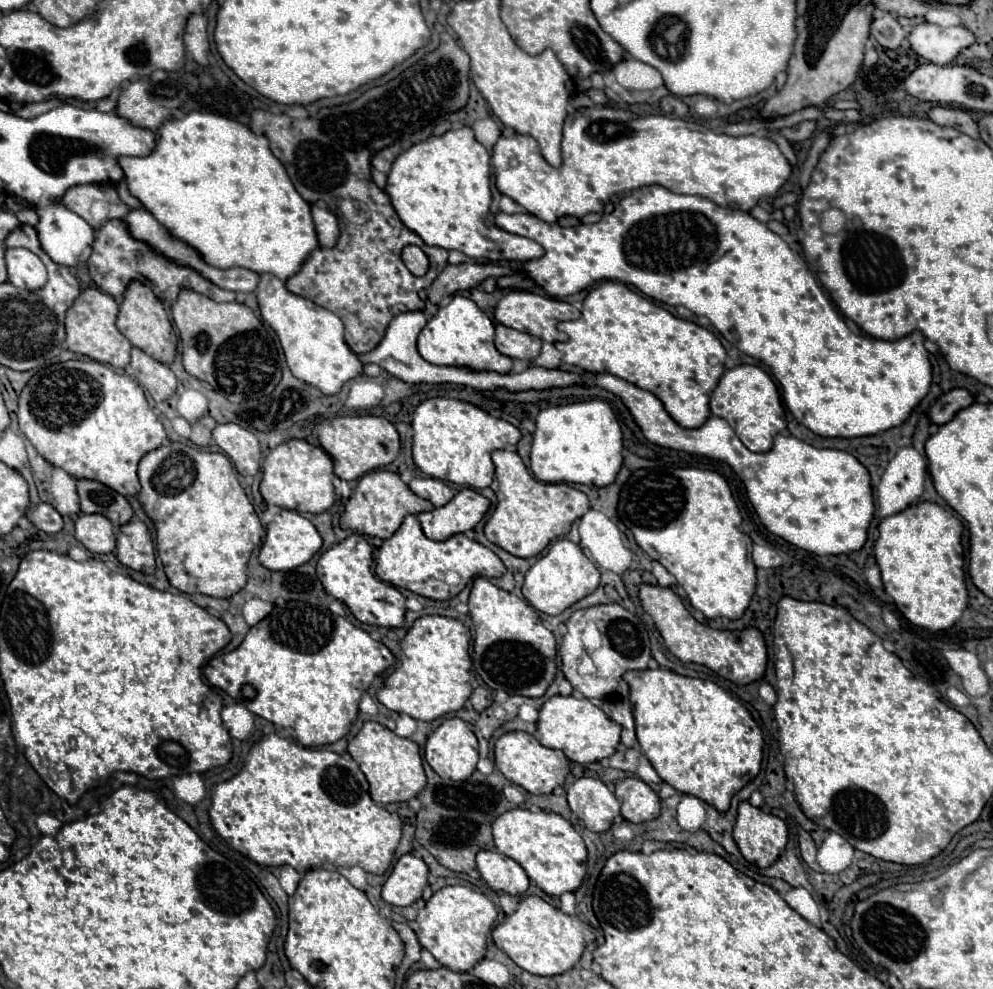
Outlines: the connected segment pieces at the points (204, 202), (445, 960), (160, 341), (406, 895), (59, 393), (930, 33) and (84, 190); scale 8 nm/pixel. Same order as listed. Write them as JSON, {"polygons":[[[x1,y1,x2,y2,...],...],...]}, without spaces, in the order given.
{"polygons":[[[189,112,179,120,167,120,155,130,155,150,149,156,121,156,117,162,125,172,129,192,173,236,185,240,185,244,193,244,209,266,241,266,257,274,267,272,279,280,287,280,299,272,309,252,319,246,309,204,299,196,283,164,269,150,269,140,253,134,237,120,211,112]],[[469,885,445,886,437,890,417,914,419,942,441,966,453,972,469,972,479,960,485,958,487,936,493,930,495,920,497,908,484,893]],[[133,280,125,294,123,294,123,302,119,306,119,314,117,314,117,328,119,332,137,348,141,348,145,354,157,358,163,364,171,364,175,354,177,354,177,336,173,334,173,326,167,318,167,312,163,310,159,298,153,294,153,290,143,284]],[[403,854,393,866,391,876,383,884,381,898,393,906,413,904,417,898,421,898,427,886,427,874,427,864,421,858,413,854]],[[69,360,39,370,19,396,17,418,21,432,47,462,63,468,73,478,97,480,125,498,141,492,137,478,139,460,147,452,163,446,167,440,165,428,149,408,143,388,131,376,117,374,109,366,95,360]],[[921,22,907,36,911,50,931,64,951,64,961,48,967,48,975,42,973,34,963,26,941,28,935,24]],[[113,184,73,186,63,194,61,204,87,220,95,230,107,220,125,218,129,212,129,206,119,200]]]}

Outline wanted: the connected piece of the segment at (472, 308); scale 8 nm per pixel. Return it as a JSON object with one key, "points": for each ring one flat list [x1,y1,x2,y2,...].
{"points":[[460,294,452,297,447,306,441,306,437,314,421,330,417,340,419,354,439,366,461,366,477,372,497,372,497,374,509,374,513,360,509,356,503,356,497,352,495,344,495,326,491,318,477,308,477,304]]}

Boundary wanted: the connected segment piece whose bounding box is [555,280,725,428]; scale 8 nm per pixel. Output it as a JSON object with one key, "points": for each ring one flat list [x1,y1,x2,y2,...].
{"points":[[605,280,597,284,583,300,581,318,573,322,561,322,557,328,569,336,567,342,555,344,563,352,563,362,585,372,607,372,621,380,627,380,643,390,653,392,663,404,669,416,681,424,681,428,699,428,709,418,709,396,723,374,725,350,715,334,689,322,675,318,671,312,655,306,627,284]]}

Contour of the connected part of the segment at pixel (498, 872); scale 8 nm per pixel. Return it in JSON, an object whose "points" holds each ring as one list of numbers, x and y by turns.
{"points":[[481,850,477,854,477,870,495,892,523,894,529,888,529,876,521,864,495,850]]}

